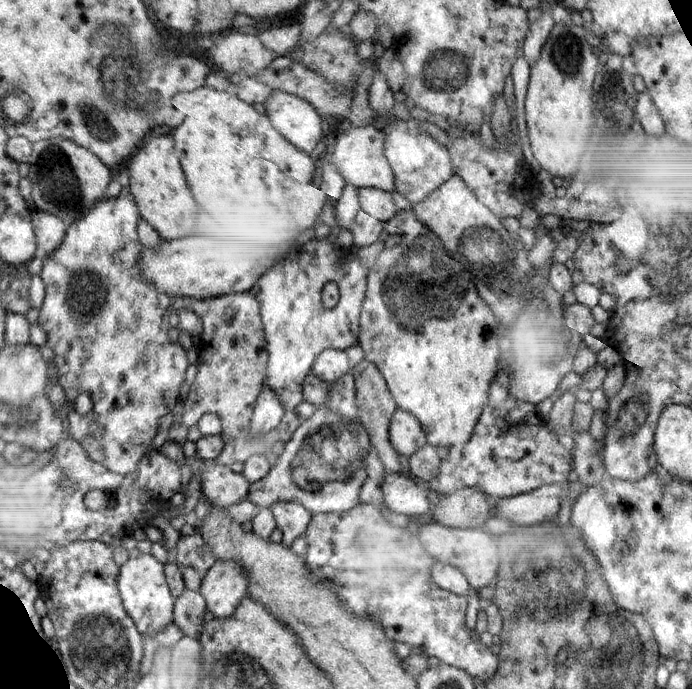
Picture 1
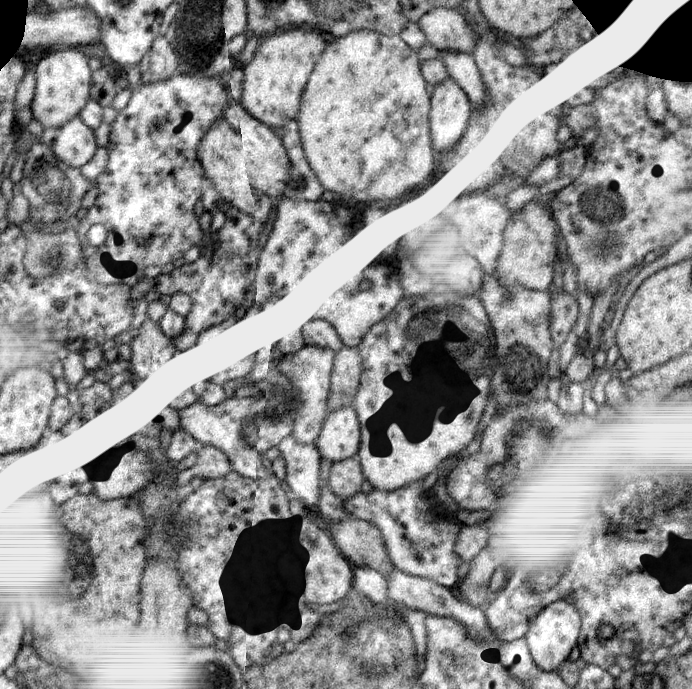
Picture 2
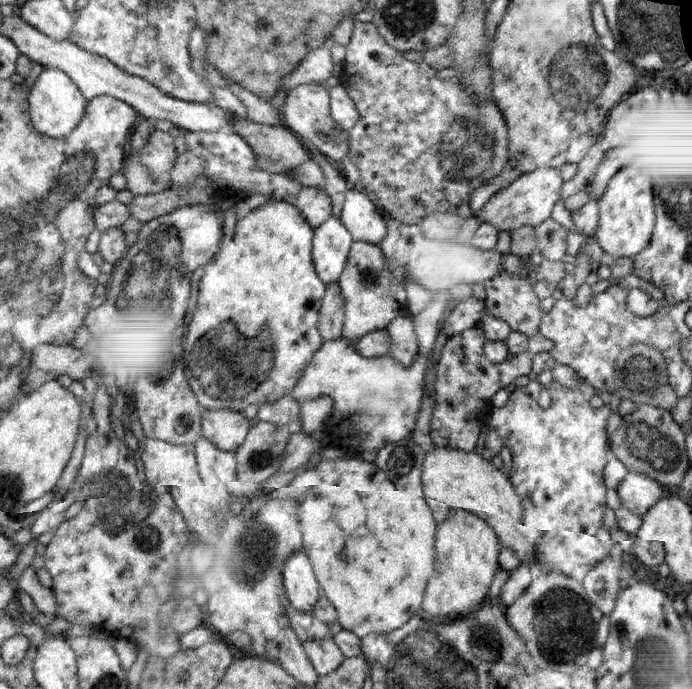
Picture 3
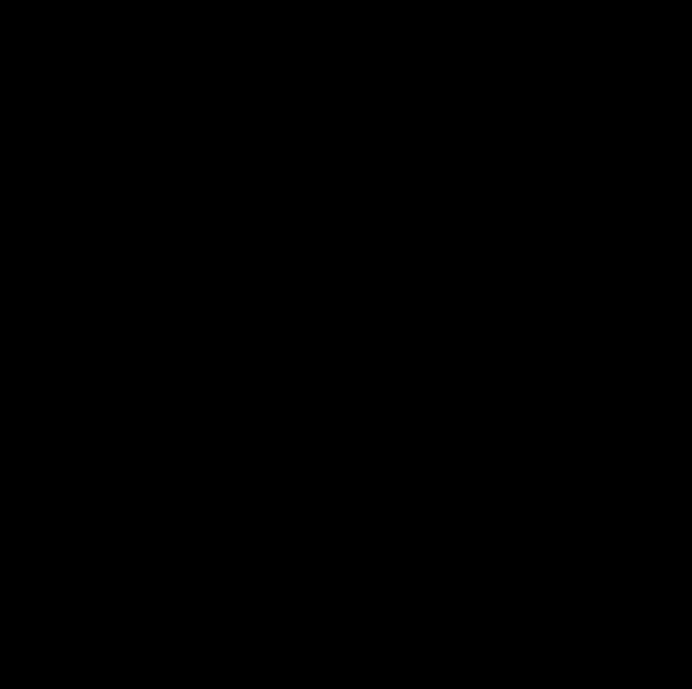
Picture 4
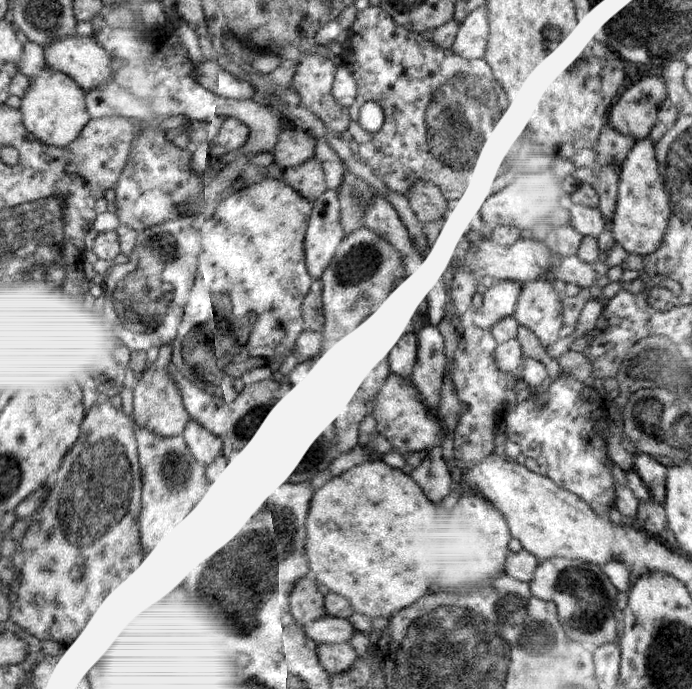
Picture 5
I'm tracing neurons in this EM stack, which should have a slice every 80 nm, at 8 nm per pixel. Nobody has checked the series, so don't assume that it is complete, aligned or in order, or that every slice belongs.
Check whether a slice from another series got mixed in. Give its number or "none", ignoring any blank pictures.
none

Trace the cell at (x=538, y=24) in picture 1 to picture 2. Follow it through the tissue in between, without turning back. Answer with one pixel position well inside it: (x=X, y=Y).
(x=686, y=245)

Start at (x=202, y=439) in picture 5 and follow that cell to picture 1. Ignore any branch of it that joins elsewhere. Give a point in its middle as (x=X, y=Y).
(x=358, y=156)

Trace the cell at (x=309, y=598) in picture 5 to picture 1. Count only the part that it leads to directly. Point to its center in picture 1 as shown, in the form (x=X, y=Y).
(x=299, y=125)

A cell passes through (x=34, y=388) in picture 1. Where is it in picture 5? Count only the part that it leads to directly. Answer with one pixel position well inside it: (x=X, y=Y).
(x=654, y=474)

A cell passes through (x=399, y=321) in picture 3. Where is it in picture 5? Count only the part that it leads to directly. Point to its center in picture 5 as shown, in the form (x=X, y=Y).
(x=433, y=363)

